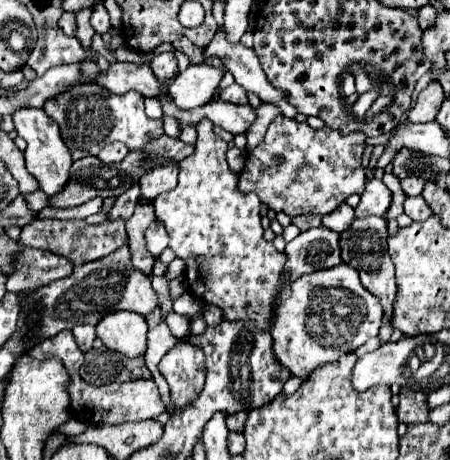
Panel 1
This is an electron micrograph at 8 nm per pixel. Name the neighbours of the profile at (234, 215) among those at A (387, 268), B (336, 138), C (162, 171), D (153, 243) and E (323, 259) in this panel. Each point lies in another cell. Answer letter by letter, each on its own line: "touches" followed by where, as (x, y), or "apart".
A: touches (366, 289)
B: touches (246, 193)
C: touches (174, 187)
D: touches (166, 231)
E: touches (313, 272)

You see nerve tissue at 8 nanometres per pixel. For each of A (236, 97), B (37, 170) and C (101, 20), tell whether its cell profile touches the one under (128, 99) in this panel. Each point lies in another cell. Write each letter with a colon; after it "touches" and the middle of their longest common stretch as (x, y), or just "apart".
A: apart
B: touches (59, 133)
C: apart

